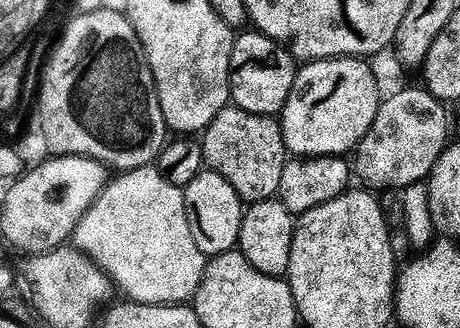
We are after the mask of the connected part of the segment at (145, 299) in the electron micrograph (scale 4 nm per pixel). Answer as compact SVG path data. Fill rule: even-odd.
M131 169L122 172L118 181L116 178L106 185L101 196L77 225L71 241L109 277L116 288L118 285L126 293L124 296L128 300L138 305L179 305L192 302L198 296L197 288L202 288L205 280L207 258L199 251L193 238L189 214L185 212L184 192L158 169Z

